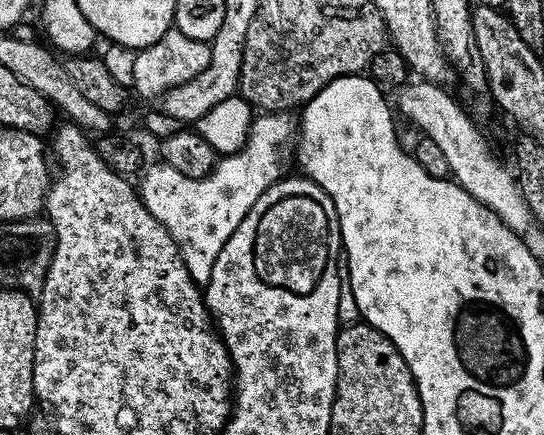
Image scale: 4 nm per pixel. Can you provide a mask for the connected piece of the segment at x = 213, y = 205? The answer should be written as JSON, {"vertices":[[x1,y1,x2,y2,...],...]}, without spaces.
{"vertices":[[291,111,260,114,253,119,252,131,243,148,217,159,210,175,201,180,186,178,178,174,174,166,163,162,148,164,143,169,138,183,140,201,172,235,197,286,207,285,210,270,214,270,214,262,218,262,218,254,222,254,222,246,226,246,230,234,238,230,242,218,250,214,250,206,254,206,265,190,285,175,284,167,293,163,297,132,298,120]]}

